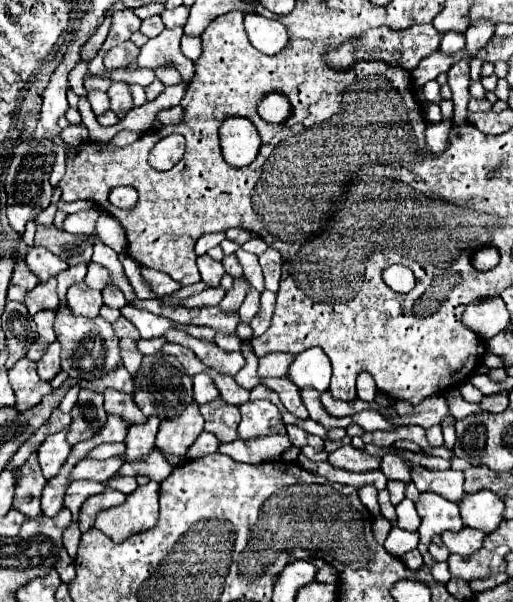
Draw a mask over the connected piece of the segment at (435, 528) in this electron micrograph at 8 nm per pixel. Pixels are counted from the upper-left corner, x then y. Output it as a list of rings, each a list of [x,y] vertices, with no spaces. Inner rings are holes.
[[[430,491],[420,493],[416,509],[420,515],[420,543],[424,545],[428,545],[434,535],[440,535],[444,531],[460,531],[464,527],[458,505],[444,499],[442,495]]]

